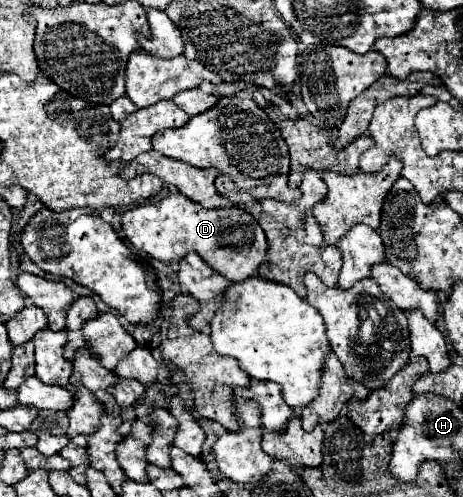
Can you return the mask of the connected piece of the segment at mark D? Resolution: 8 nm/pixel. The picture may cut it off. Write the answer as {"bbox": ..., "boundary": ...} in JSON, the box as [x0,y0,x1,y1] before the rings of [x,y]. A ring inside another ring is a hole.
{"bbox":[122,193,268,283],"boundary":[[[170,193],[158,203],[144,203],[128,209],[122,215],[122,231],[136,249],[164,263],[177,263],[188,251],[196,251],[214,271],[222,273],[232,283],[254,277],[258,267],[268,259],[266,235],[250,213],[238,207],[204,209],[180,193]]]}

